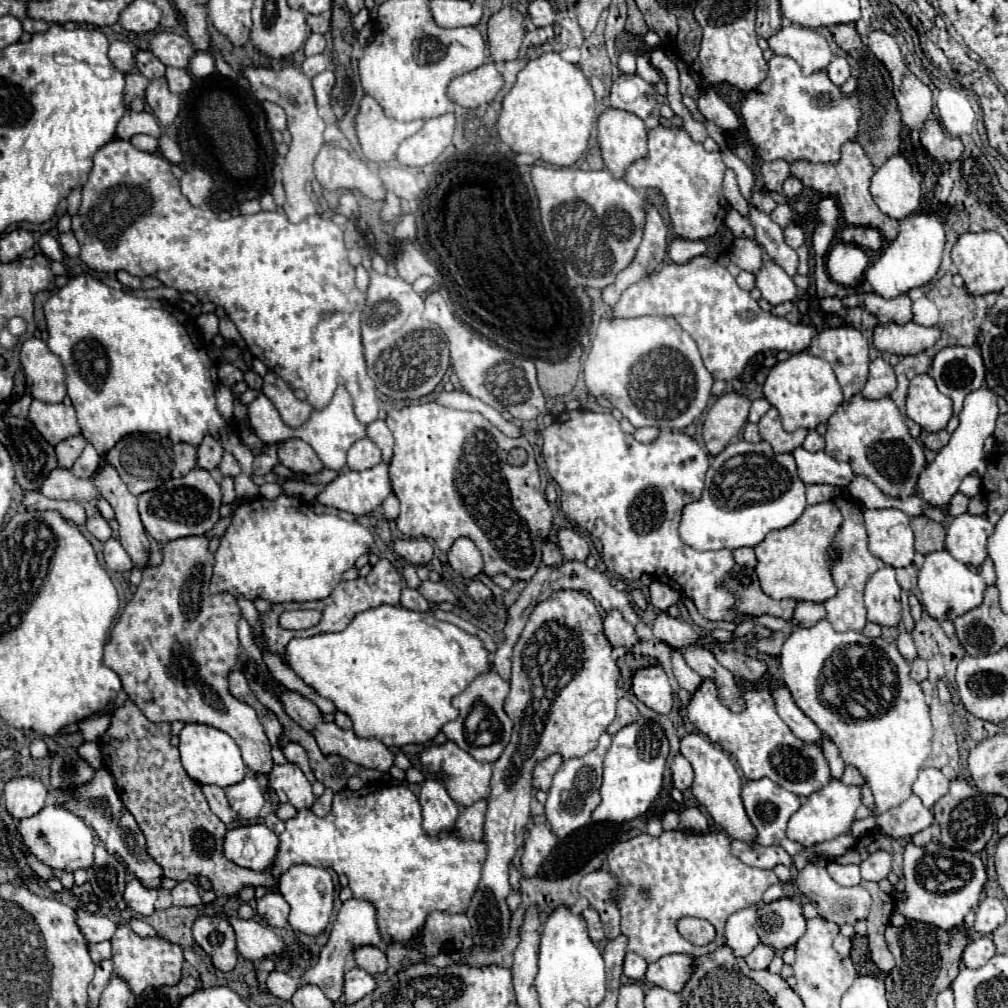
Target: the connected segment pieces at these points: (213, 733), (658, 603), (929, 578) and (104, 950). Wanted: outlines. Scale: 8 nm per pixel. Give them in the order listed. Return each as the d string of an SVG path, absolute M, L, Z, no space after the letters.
M198 723L186 725L180 733L180 755L182 755L182 765L186 773L202 785L230 787L240 783L246 777L246 765L240 757L240 747L228 733L216 727L198 725Z
M652 581L650 585L648 585L648 589L650 589L650 597L648 597L648 601L656 607L656 609L660 609L660 611L666 611L670 605L676 605L678 601L680 601L680 593L676 593L674 589L670 589L668 585L664 585L664 583L660 583L660 581Z
M946 549L928 553L922 567L918 569L918 589L920 597L924 597L924 607L930 617L936 621L954 621L956 617L976 609L982 603L984 591L988 585L994 585L996 573L994 563L988 557L982 567L968 567L960 561L956 561Z
M102 941L102 943L96 943L96 945L90 945L90 957L94 963L98 961L104 961L106 957L110 957L112 951L110 951L110 941Z

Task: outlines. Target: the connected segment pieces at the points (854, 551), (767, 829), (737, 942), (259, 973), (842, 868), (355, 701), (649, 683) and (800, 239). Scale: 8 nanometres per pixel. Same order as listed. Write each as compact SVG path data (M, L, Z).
M842 495L842 497L834 497L834 503L838 505L844 521L840 525L840 529L836 531L832 545L830 545L830 553L836 553L836 557L830 563L832 569L832 581L838 587L838 593L824 601L824 609L826 609L826 619L832 623L832 627L836 631L848 631L848 629L856 629L860 631L866 625L866 609L864 609L864 585L866 581L876 573L876 569L884 567L884 563L874 557L868 551L868 533L864 529L864 521L862 521L862 505L852 499L850 495Z
M764 777L764 779L758 779L758 781L746 781L746 785L742 787L742 801L744 801L744 807L746 807L746 813L748 813L750 821L758 829L758 837L756 837L758 845L778 845L778 847L786 849L792 857L798 851L804 849L800 843L790 841L786 837L786 823L788 823L792 813L796 813L796 809L802 803L802 799L798 795L786 791L784 787L780 787L774 781Z
M756 905L742 909L734 915L728 917L724 937L726 937L726 947L732 949L736 957L748 957L752 949L760 943L756 935Z
M264 959L259 967L255 968L256 977L259 979L259 983L263 984L261 991L266 991L266 979L268 975L275 970L275 962L271 959Z
M836 861L828 863L828 873L832 879L844 887L854 887L860 883L860 869L858 865L840 865Z
M394 605L360 611L352 623L338 633L294 637L286 645L282 661L320 697L330 699L336 711L346 713L352 719L352 731L358 737L378 739L388 747L404 747L410 743L424 745L434 739L442 725L458 717L450 703L452 697L462 693L468 683L490 669L488 651L478 637L468 635L452 623L438 621L432 613L418 613Z
M660 665L638 669L632 675L632 693L652 711L666 715L672 709L672 689Z
M790 223L790 225L784 229L784 241L786 241L792 249L800 247L800 245L804 243L804 233L802 233L802 229L800 229L798 225Z

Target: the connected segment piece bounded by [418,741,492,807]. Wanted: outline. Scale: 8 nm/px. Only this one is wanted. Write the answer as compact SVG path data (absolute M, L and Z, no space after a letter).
M446 741L444 745L428 745L420 753L422 767L432 773L438 781L444 783L448 795L462 807L470 807L480 799L486 799L490 795L490 777L492 777L492 765L476 761L470 753L460 749L454 741Z

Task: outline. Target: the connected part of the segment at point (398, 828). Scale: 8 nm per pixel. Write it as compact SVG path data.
M366 785L360 791L344 789L336 793L332 811L326 817L314 815L310 809L298 811L294 819L286 821L286 829L280 835L280 845L268 875L280 877L292 865L314 865L314 867L330 867L338 875L340 871L348 877L348 887L356 893L356 899L366 899L376 905L378 927L384 943L388 937L394 937L402 943L414 945L420 939L420 929L428 919L428 913L434 909L448 913L466 911L478 881L480 871L486 859L486 845L478 841L462 841L452 831L444 831L438 837L428 837L422 829L422 809L416 795L406 785L392 787L376 787Z

